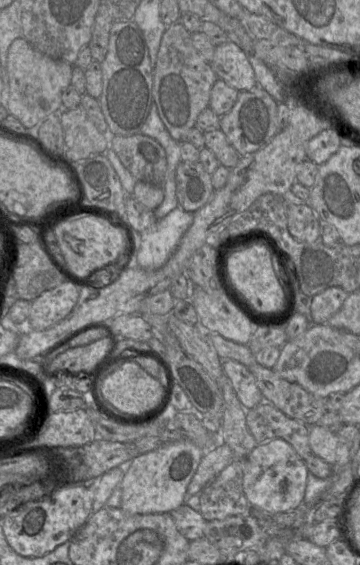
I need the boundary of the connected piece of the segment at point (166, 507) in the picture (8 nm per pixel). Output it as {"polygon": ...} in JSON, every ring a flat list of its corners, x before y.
{"polygon":[[190,440,163,443,159,448,134,457,125,466,121,509,129,514,171,513,186,502,188,486,205,451]]}

